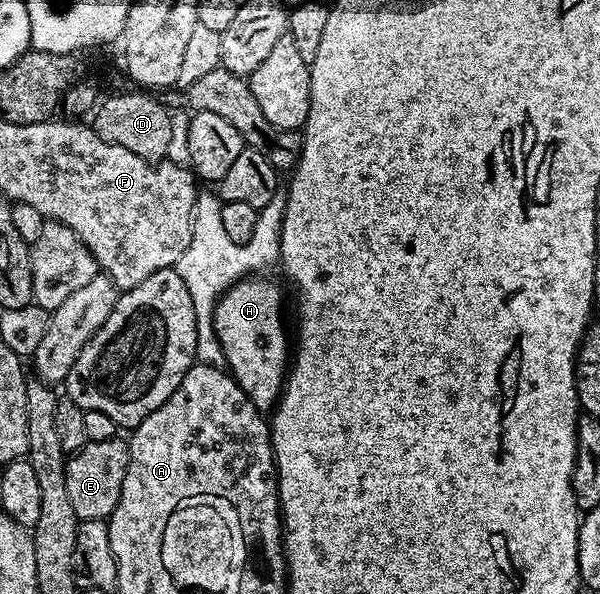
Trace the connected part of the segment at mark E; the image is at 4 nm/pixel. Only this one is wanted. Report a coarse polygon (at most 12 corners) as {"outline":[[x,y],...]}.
{"outline":[[118,435],[67,456],[79,521],[112,516],[129,444]]}

